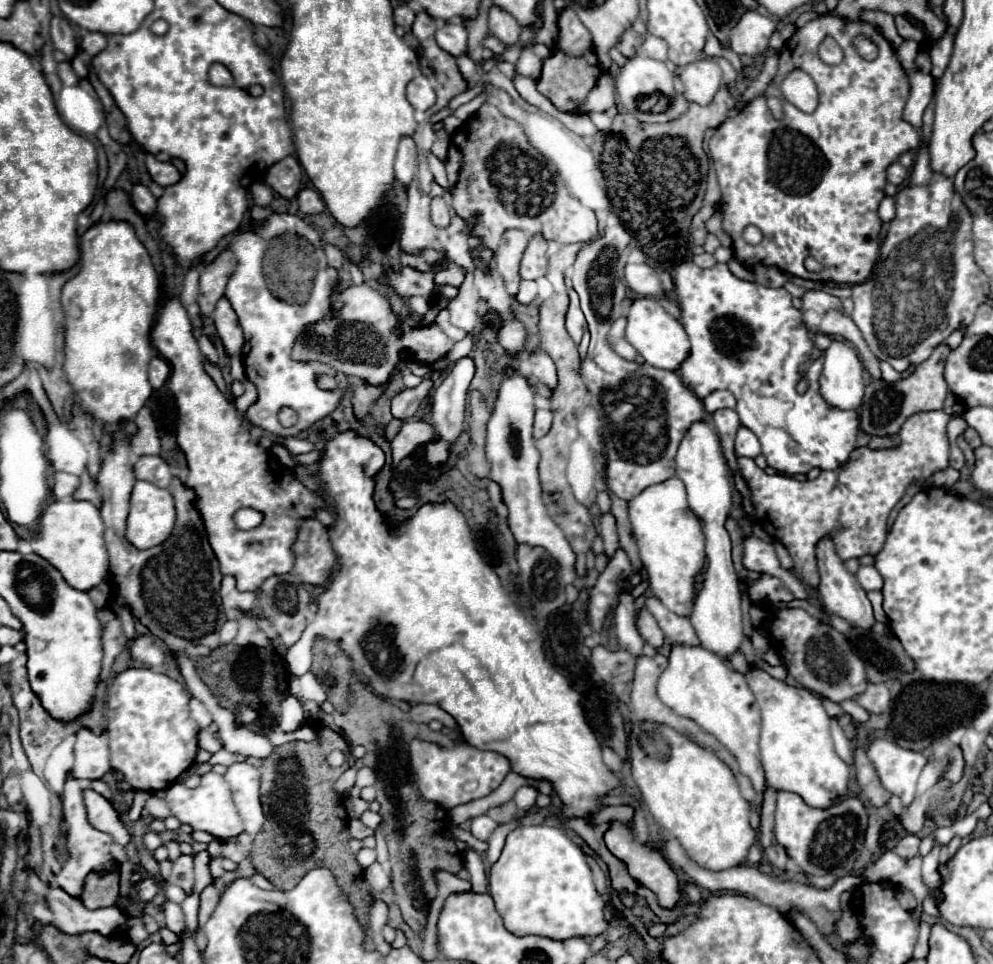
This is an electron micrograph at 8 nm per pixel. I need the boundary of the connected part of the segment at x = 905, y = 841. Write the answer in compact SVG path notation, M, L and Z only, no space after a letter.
M904 835L904 837L898 841L898 845L894 847L894 853L910 859L910 857L914 857L914 855L918 853L918 845L920 845L920 839L918 839L916 835Z

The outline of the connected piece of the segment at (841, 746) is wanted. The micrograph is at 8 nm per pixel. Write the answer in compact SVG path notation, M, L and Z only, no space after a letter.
M832 719L832 739L834 739L834 745L836 745L836 753L838 753L838 757L840 757L844 763L852 765L852 763L854 763L852 741L844 735L844 731L840 729L840 725L838 725L836 719Z

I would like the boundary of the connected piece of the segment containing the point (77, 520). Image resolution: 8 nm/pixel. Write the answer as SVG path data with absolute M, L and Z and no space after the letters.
M54 501L40 517L40 527L38 533L30 537L32 551L40 557L44 557L50 565L54 565L66 583L78 591L90 591L94 585L100 585L104 577L108 575L108 551L104 545L104 523L100 517L98 507L94 507L88 501Z

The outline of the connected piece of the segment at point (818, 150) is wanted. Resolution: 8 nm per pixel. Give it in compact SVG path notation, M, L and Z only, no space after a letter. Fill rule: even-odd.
M824 15L798 29L782 47L778 75L768 85L766 93L752 99L736 117L728 117L714 131L708 143L722 189L722 227L732 237L734 259L748 269L762 263L766 267L776 267L784 273L812 281L848 285L866 281L876 265L880 249L882 219L878 217L878 205L884 199L882 189L886 185L886 169L890 163L898 161L902 153L920 147L918 129L902 119L908 93L908 77L902 71L892 45L874 25ZM826 35L832 35L844 51L844 61L840 65L826 65L818 59L816 51ZM856 35L866 35L874 45L878 45L878 57L874 61L866 61L858 55L856 47L852 45ZM792 69L802 69L814 79L820 93L820 105L812 115L808 115L792 107L788 101L782 101L784 119L778 121L770 115L766 99L772 95L782 95L780 83ZM748 225L756 225L762 231L764 237L760 245L748 245L742 239L742 231ZM808 255L822 261L826 269L820 273L808 273L804 269L804 259Z

